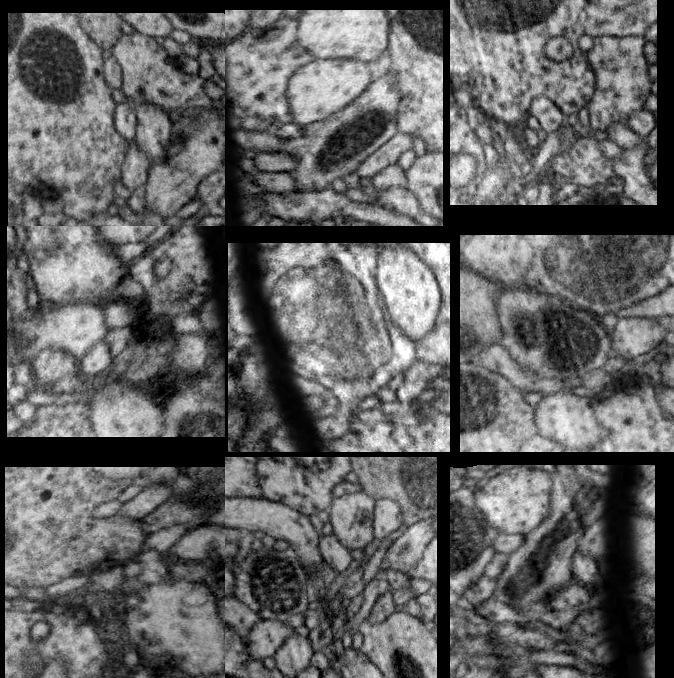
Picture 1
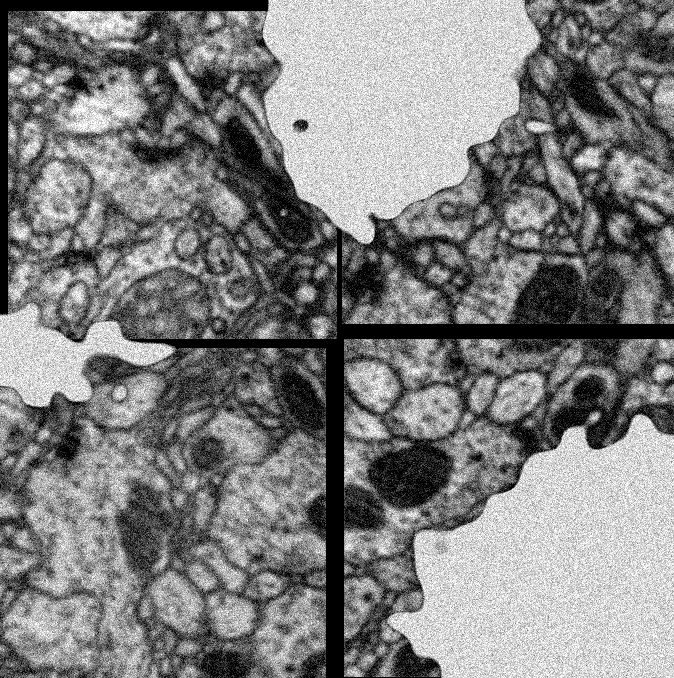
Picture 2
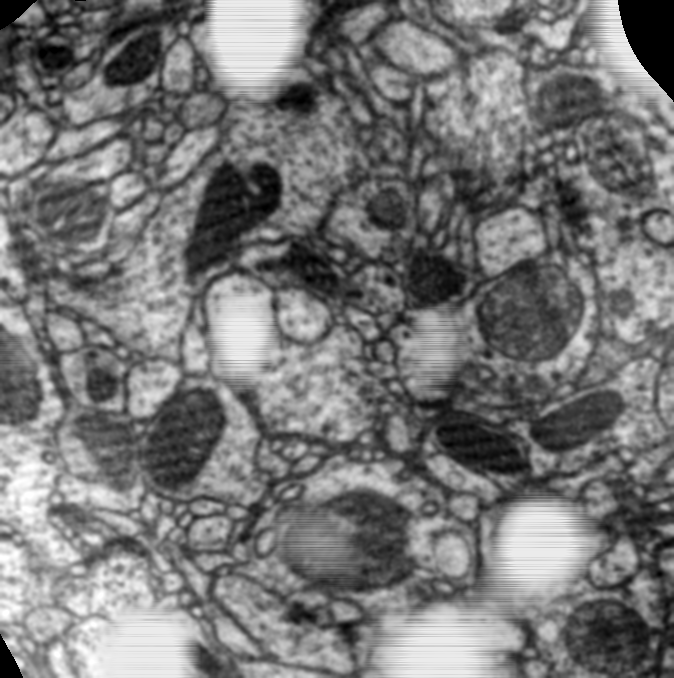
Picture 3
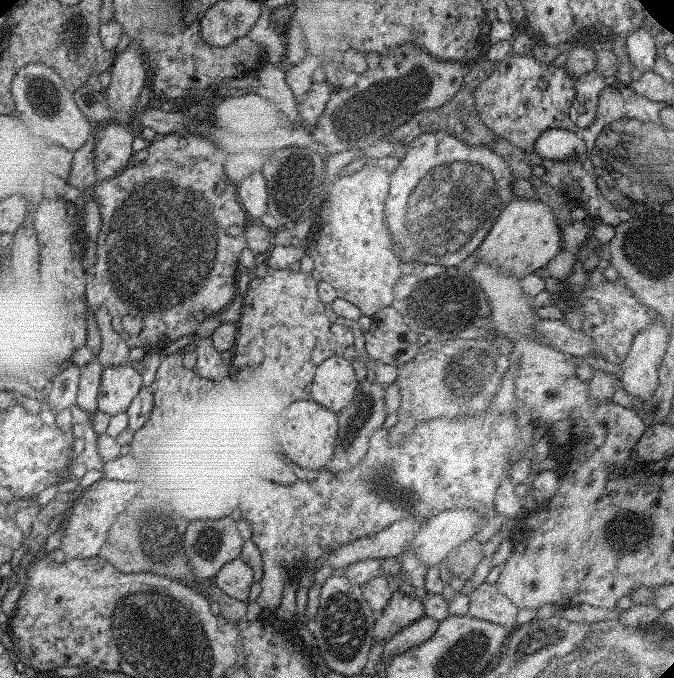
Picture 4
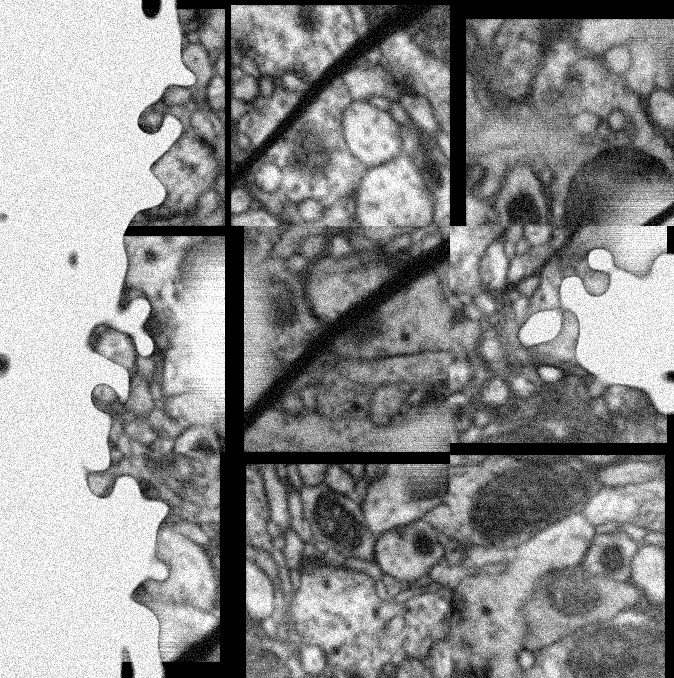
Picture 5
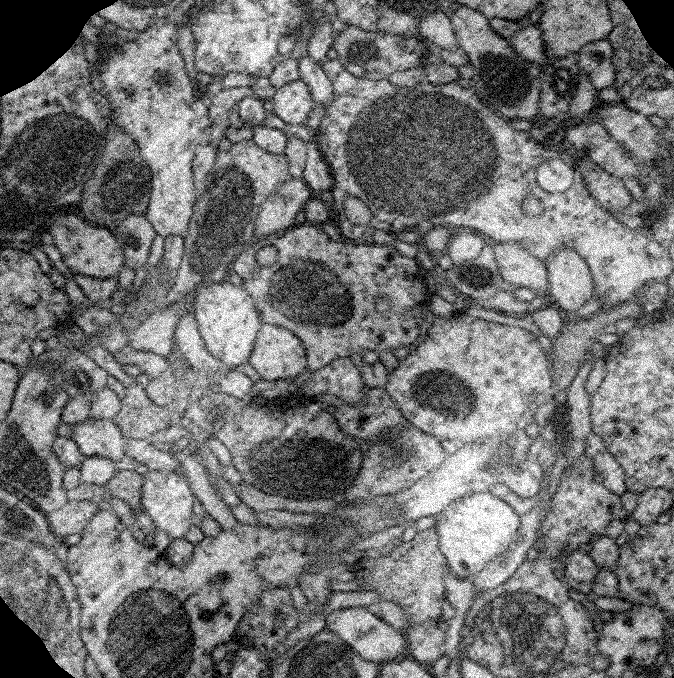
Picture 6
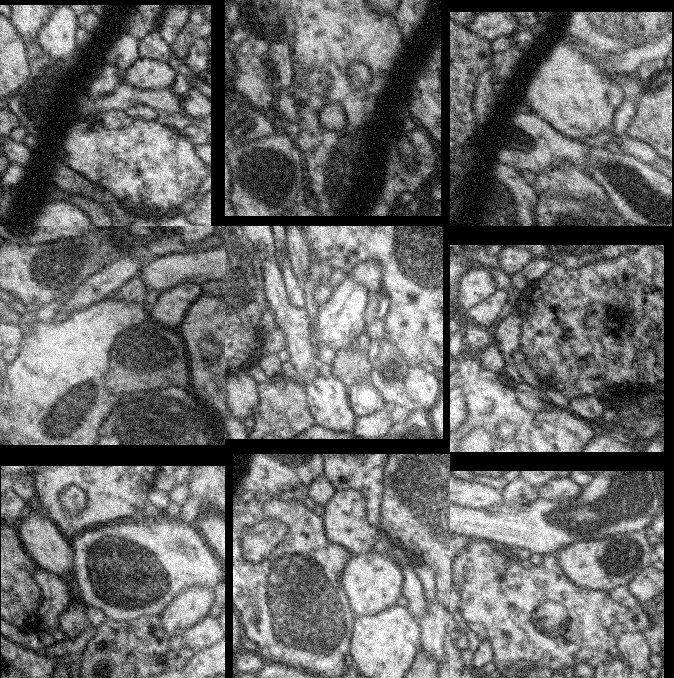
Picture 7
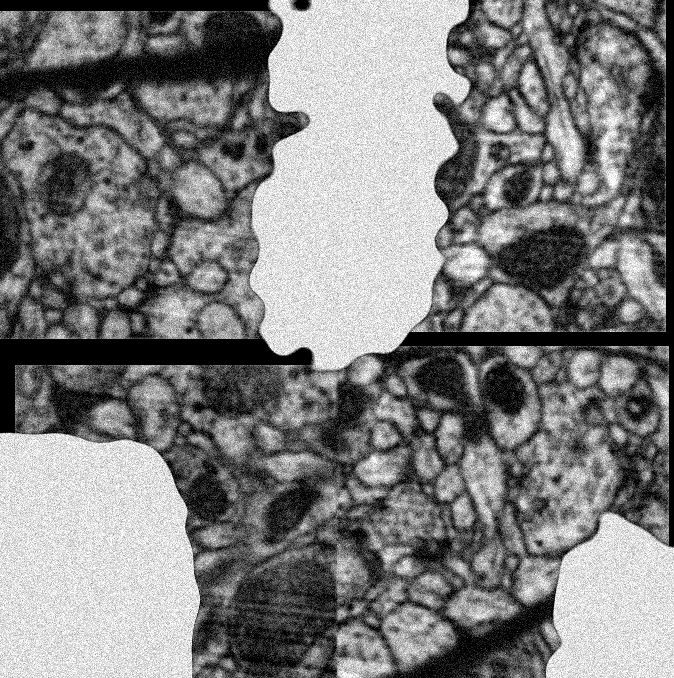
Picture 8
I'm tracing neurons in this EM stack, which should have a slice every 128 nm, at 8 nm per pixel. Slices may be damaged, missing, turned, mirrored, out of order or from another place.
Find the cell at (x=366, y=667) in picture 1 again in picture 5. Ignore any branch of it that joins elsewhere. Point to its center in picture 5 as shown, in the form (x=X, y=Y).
(x=192, y=409)

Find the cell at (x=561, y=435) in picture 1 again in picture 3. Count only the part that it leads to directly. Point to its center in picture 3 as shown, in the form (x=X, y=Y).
(x=152, y=381)

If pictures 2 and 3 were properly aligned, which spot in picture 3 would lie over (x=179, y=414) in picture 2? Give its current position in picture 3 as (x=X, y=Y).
(x=438, y=243)

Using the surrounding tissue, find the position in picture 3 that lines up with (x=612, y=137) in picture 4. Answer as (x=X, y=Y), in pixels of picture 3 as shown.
(x=641, y=189)

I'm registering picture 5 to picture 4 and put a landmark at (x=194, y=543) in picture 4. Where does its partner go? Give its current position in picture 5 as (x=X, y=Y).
(x=594, y=573)

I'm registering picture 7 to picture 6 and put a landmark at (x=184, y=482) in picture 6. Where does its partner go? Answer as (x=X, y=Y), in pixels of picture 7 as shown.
(x=303, y=328)

